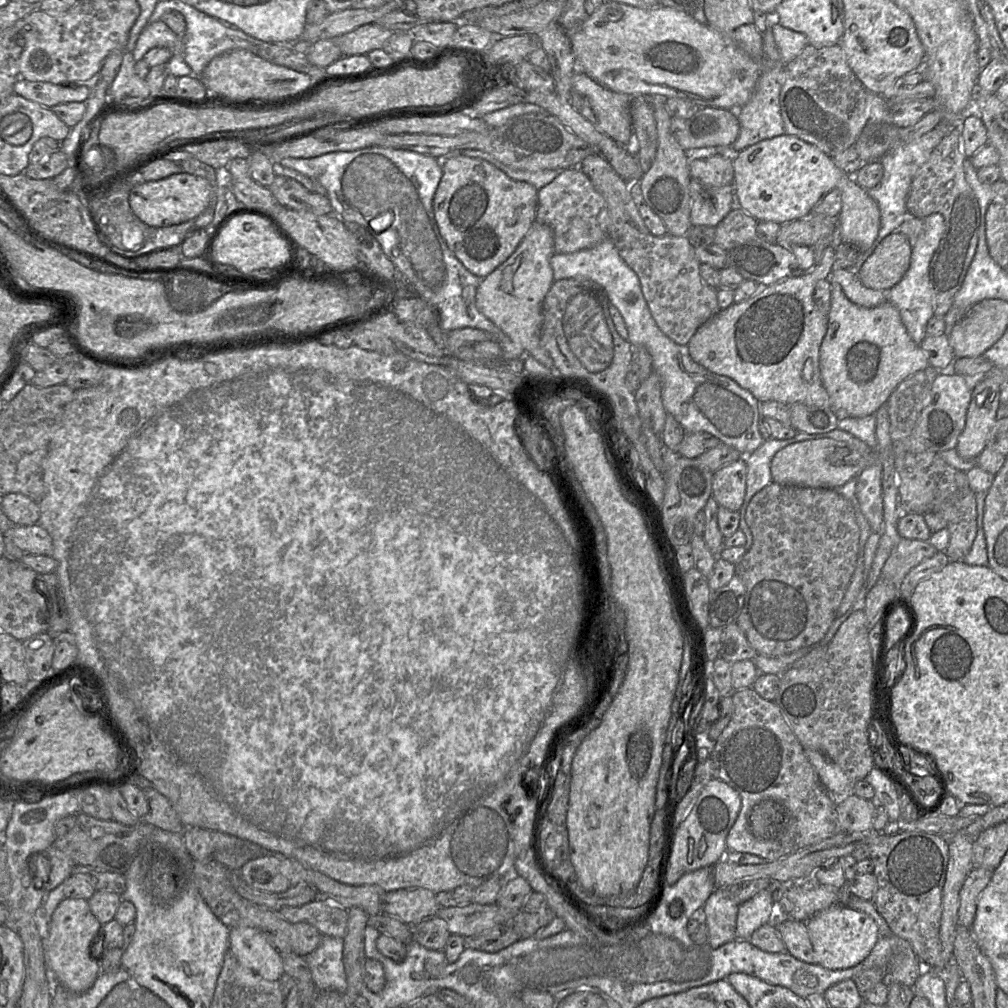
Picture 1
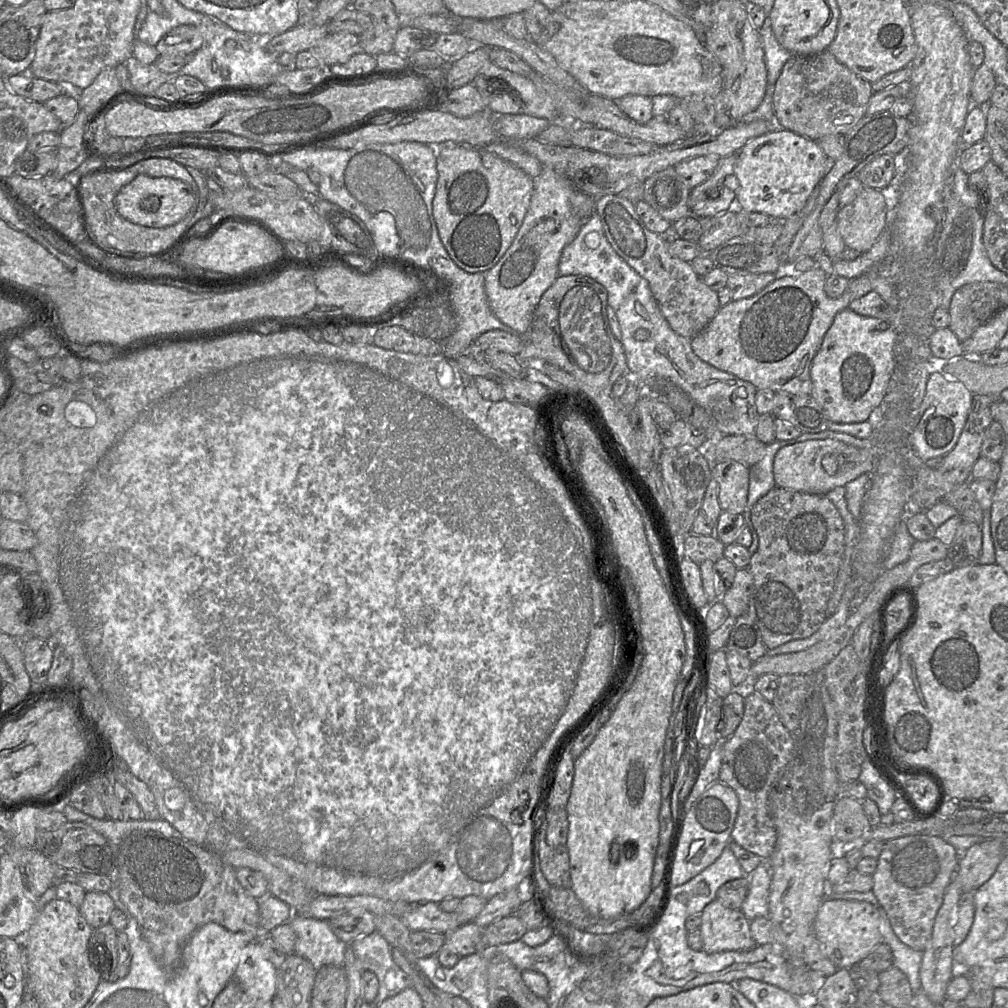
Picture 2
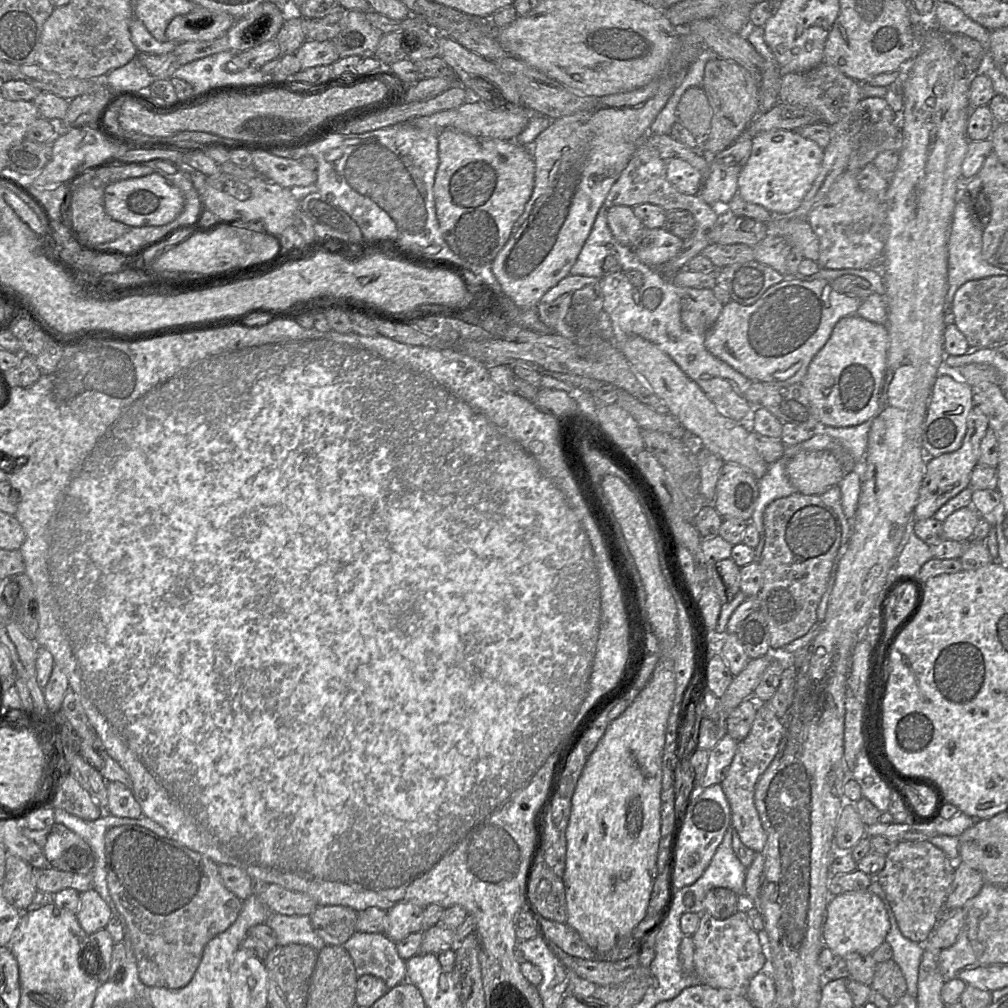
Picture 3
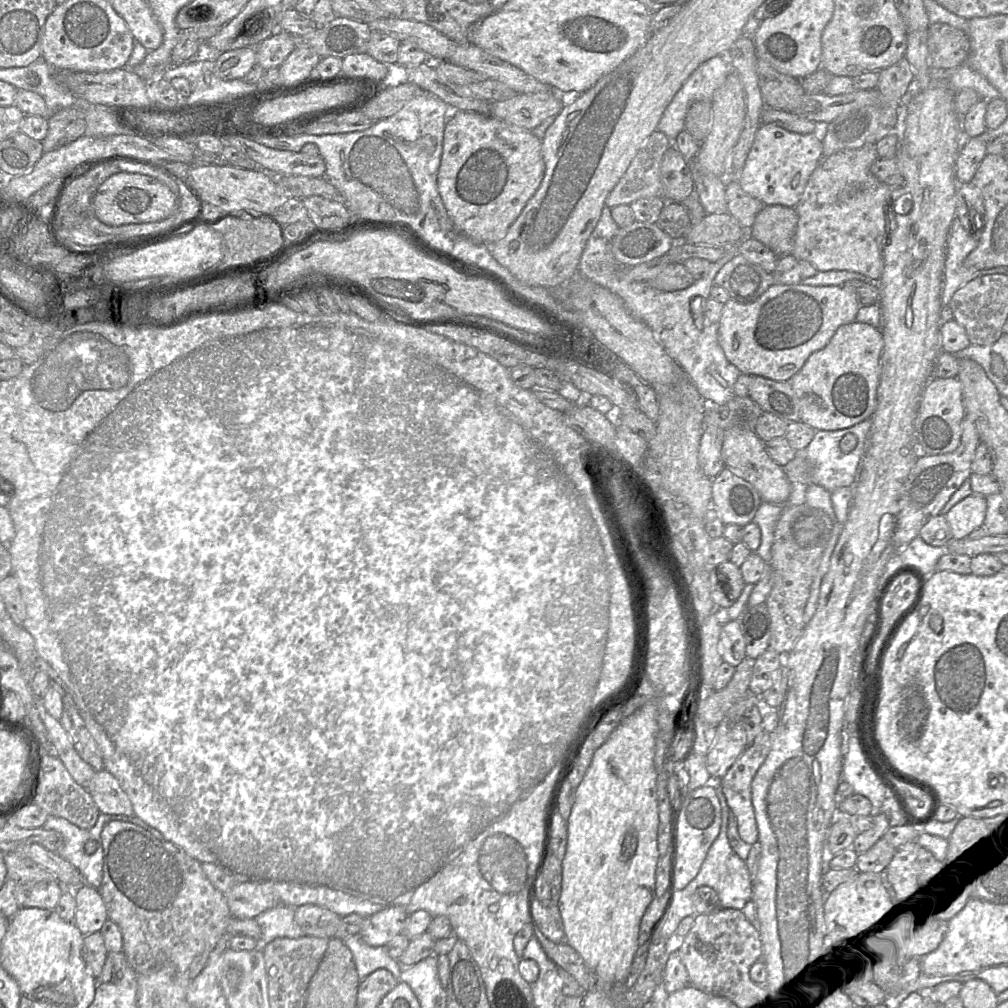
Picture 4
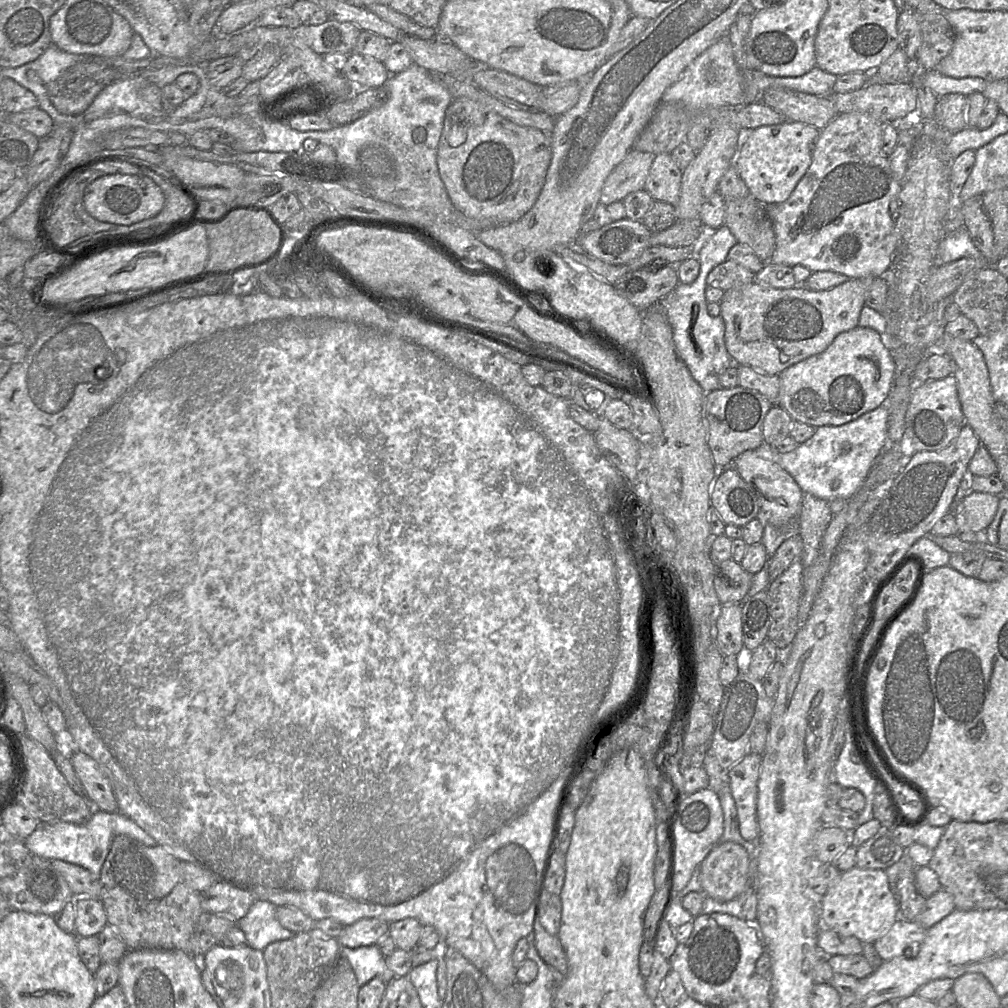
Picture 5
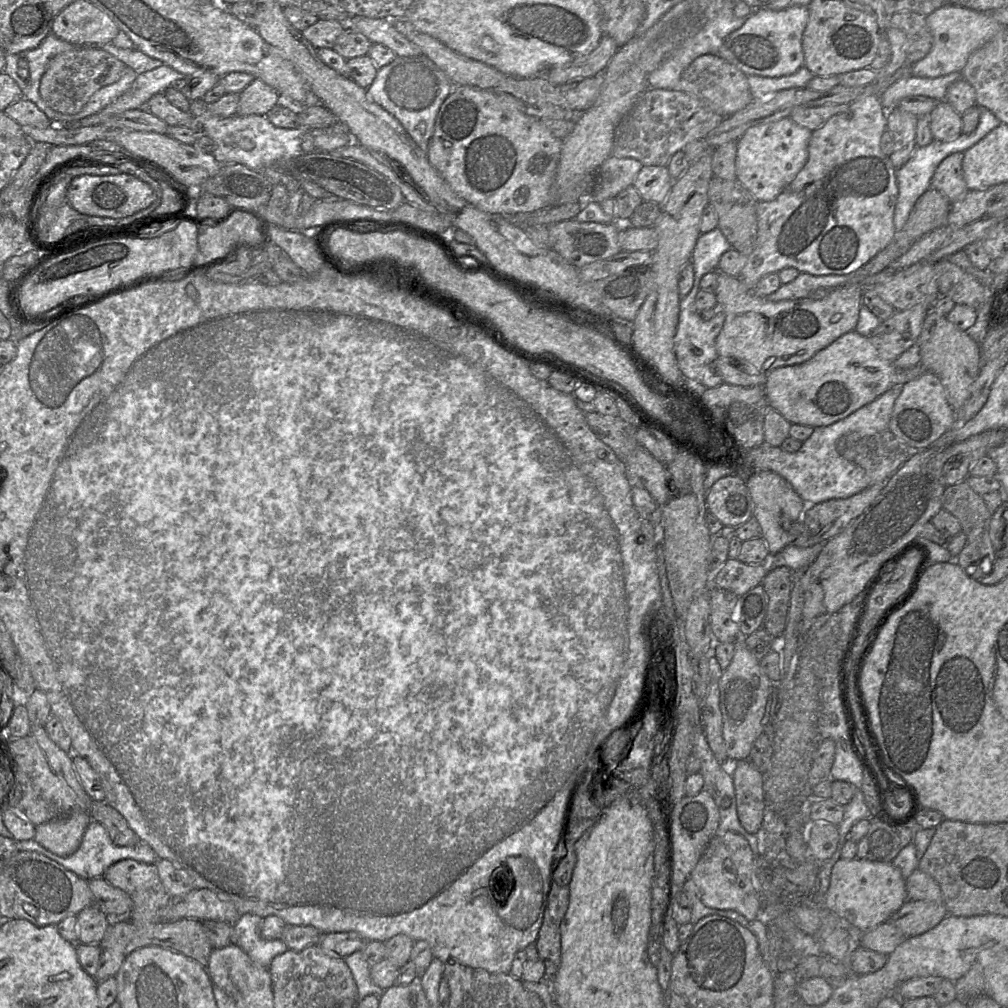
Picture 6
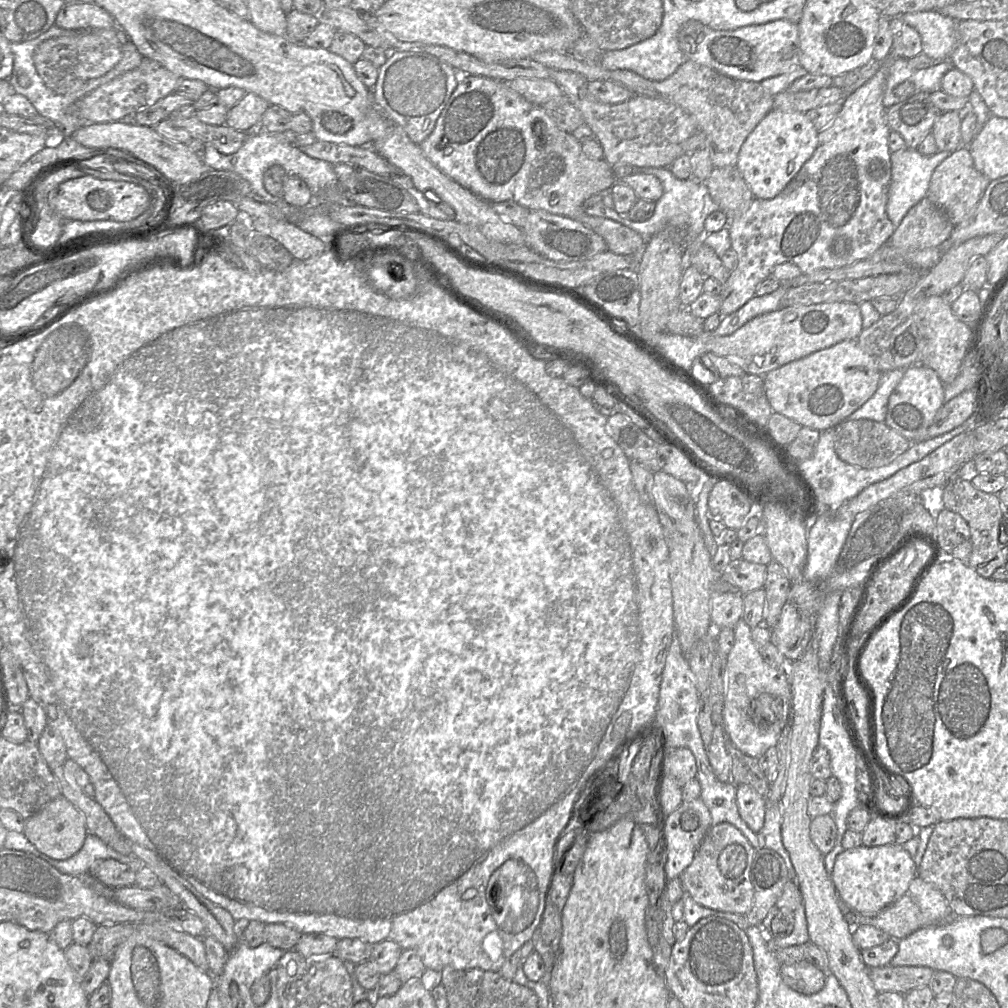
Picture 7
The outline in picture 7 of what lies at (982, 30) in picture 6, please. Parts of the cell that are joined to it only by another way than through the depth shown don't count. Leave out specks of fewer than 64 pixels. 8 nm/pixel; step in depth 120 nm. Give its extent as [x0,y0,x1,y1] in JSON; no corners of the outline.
[901,10,957,60]

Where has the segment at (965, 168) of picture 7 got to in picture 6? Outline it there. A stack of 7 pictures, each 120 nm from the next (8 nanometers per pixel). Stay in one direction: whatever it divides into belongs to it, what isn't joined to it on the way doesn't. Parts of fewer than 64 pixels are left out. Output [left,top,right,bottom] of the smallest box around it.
[931,153,969,203]

